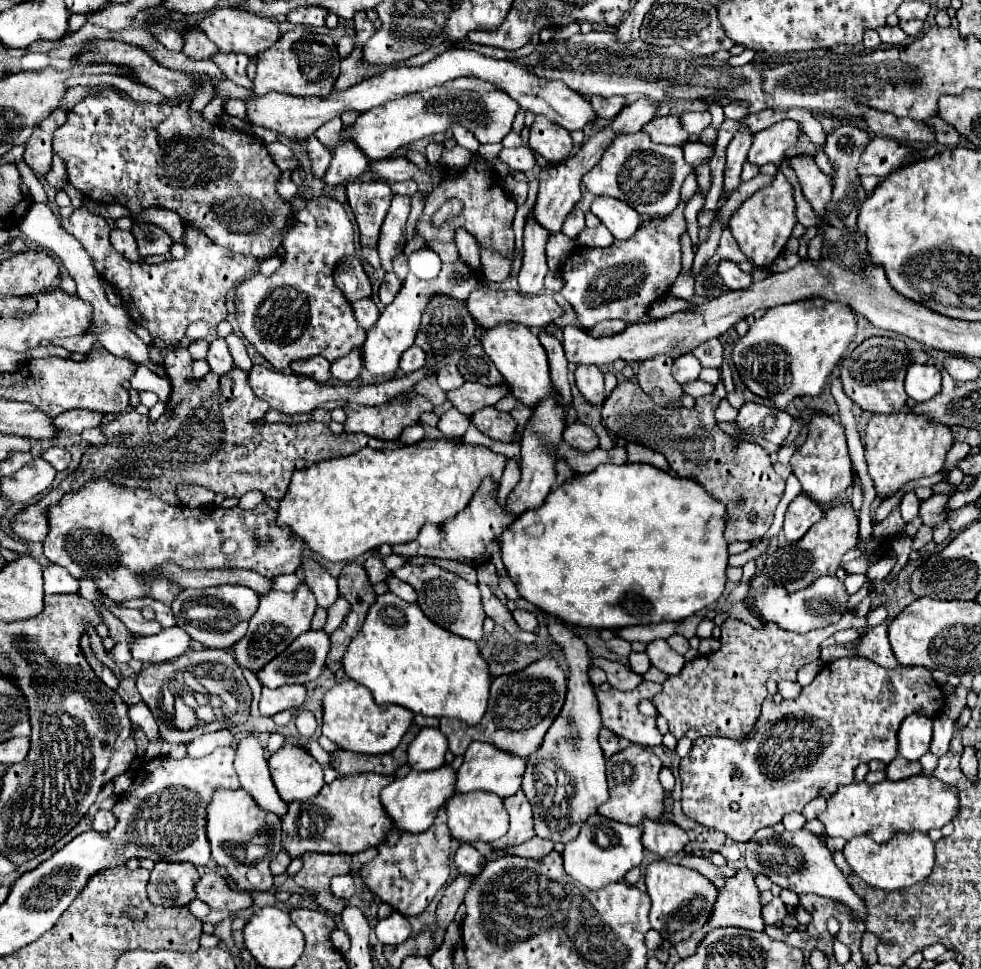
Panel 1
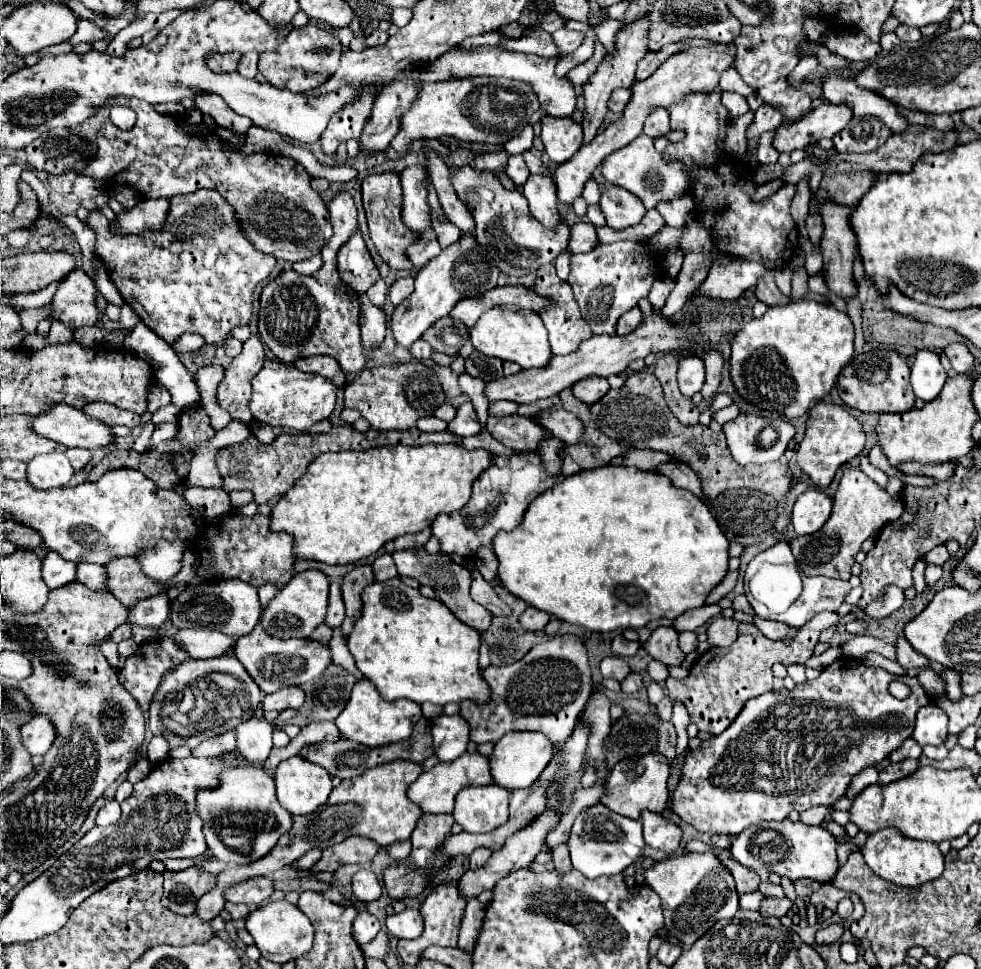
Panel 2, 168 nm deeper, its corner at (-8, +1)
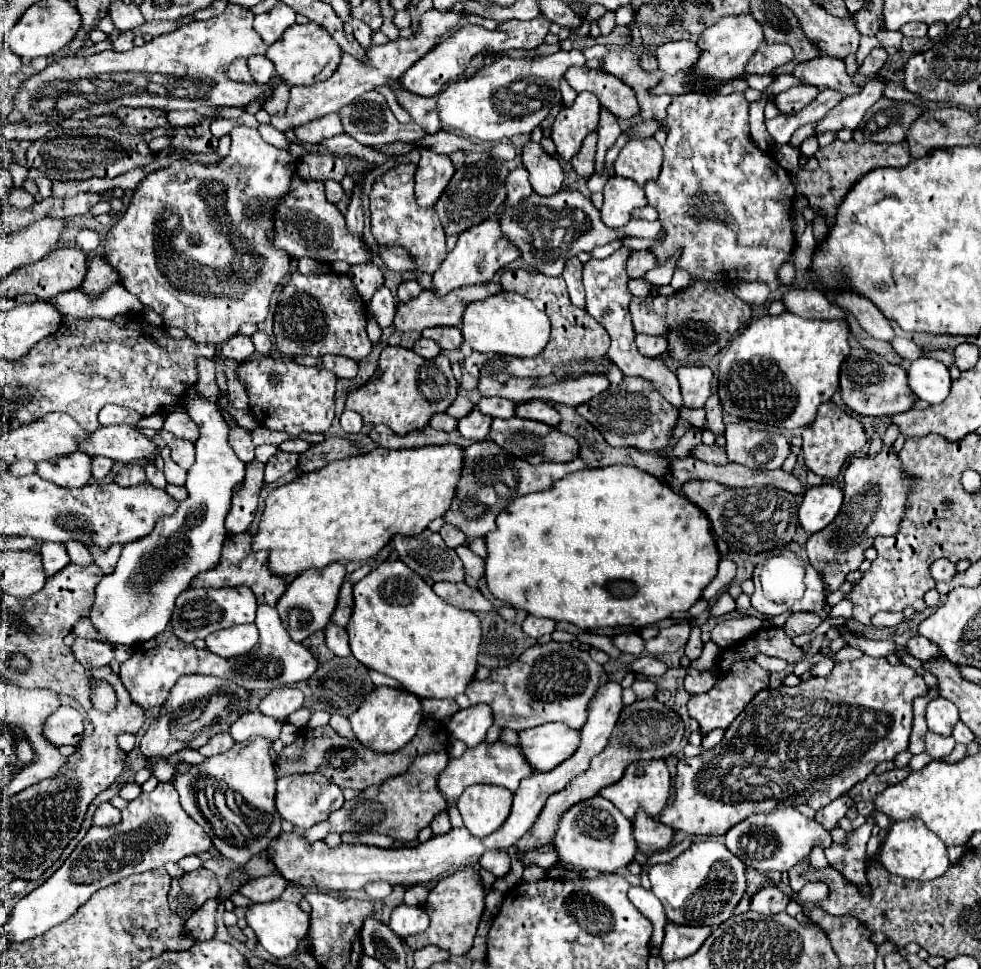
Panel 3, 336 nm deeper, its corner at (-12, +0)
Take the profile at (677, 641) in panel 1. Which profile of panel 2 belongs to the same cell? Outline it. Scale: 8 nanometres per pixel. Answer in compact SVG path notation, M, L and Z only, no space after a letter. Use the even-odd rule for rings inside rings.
M690 631L680 633L680 649L682 649L684 653L692 653L696 647L698 647L696 633L690 633Z

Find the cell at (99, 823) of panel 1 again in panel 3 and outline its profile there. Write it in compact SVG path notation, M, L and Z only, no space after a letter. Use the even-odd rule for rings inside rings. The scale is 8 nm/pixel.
M104 802L98 806L96 814L94 814L94 824L96 826L112 826L120 822L120 810L114 808L110 802Z

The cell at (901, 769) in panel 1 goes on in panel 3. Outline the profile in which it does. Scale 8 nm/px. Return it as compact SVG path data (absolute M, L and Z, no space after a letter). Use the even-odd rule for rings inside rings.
M904 766L904 768L894 768L890 772L884 772L880 776L876 774L870 774L866 780L862 780L854 790L850 790L852 796L856 796L856 802L858 800L872 800L876 794L880 794L882 790L886 790L888 786L894 786L898 782L902 782L908 774L910 774L910 766Z

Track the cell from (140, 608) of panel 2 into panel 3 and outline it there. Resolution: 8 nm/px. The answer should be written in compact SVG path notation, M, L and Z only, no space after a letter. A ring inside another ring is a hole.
M188 388L186 390L186 412L200 428L200 438L196 440L196 462L188 470L188 478L186 478L188 498L184 502L180 502L178 510L172 516L162 516L156 522L156 526L148 538L140 538L138 542L126 544L114 574L104 576L100 580L100 584L96 586L96 600L94 600L94 610L90 612L90 622L98 628L100 636L104 636L104 640L110 642L112 646L118 646L118 644L136 646L136 644L146 642L146 640L154 638L156 634L164 632L170 624L170 618L174 612L174 600L180 596L180 592L184 592L188 588L190 580L196 574L214 568L220 558L222 542L226 538L224 518L230 508L232 488L234 488L234 484L244 480L246 464L242 460L238 460L234 450L230 448L228 424L214 402L210 402L208 398L202 398L202 394L198 394L198 390Z

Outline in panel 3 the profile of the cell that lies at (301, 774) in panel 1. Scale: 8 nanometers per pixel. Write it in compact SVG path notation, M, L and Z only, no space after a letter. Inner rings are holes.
M314 772L314 774L290 774L290 776L278 778L276 808L284 820L294 824L296 830L308 830L310 826L326 820L330 816L330 812L338 810L342 804L344 804L342 790L318 772Z

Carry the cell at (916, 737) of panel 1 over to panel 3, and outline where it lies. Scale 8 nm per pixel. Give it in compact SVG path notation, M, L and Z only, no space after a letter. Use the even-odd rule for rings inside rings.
M934 698L926 706L926 722L928 730L940 736L950 736L954 724L958 722L958 708L952 702L946 702L944 698Z

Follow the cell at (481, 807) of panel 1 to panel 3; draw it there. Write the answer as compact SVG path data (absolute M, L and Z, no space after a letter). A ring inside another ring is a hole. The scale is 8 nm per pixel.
M474 784L456 802L464 826L472 836L488 836L502 826L512 808L512 792L500 786Z

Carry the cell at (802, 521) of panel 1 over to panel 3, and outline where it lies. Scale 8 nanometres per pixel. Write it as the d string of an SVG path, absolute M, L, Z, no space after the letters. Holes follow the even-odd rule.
M822 484L822 486L808 488L798 508L800 526L808 534L820 532L836 518L840 504L842 504L842 490L838 486Z

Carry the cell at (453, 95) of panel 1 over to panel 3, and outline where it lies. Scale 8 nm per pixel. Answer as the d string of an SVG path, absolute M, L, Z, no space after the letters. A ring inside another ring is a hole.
M560 50L536 60L500 58L468 78L450 82L444 92L436 96L438 118L448 130L484 142L530 134L546 118L550 108L560 104L558 80L570 66L582 66L584 62L586 58L580 50Z

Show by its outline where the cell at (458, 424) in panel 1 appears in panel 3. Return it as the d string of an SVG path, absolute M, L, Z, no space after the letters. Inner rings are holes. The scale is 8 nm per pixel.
M478 406L472 408L472 412L464 418L458 420L458 430L464 434L464 438L474 438L474 440L484 440L488 438L492 418L482 414Z

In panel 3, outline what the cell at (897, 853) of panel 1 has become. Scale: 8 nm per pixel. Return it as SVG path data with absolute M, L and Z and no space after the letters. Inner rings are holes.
M916 818L894 822L890 826L890 830L878 850L878 862L882 864L882 868L888 874L894 874L894 876L900 876L906 880L918 880L918 882L936 880L950 866L944 842L938 840L934 834L930 834L930 830L926 830L926 826L922 826L922 822L918 822Z

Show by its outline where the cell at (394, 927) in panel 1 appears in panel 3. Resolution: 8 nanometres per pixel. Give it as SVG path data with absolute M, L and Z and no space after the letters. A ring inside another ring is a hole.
M400 904L394 908L392 918L390 918L390 928L398 936L412 936L418 932L424 932L428 928L428 914L420 906L406 906Z

